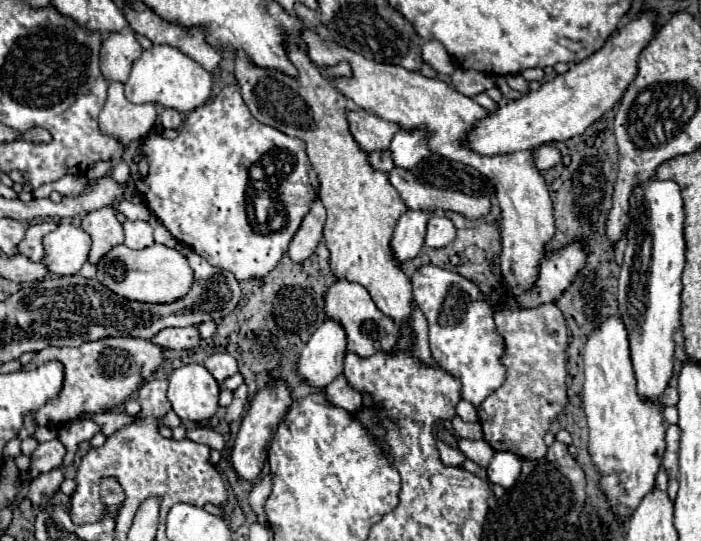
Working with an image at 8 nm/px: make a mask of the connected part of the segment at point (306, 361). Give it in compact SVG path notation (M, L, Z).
M326 320L310 336L298 358L298 378L316 390L324 390L342 374L346 334L340 324Z

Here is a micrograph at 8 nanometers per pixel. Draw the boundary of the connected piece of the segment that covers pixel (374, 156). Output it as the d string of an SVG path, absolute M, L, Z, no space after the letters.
M390 150L372 152L368 158L370 158L370 164L372 164L376 170L382 170L382 172L390 172L390 170L394 168L394 160L392 160L392 154L390 154Z

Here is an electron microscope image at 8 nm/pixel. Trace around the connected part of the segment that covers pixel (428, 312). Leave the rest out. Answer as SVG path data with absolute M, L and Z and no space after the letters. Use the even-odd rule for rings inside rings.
M434 264L420 266L412 276L412 286L414 300L430 326L432 358L446 372L460 376L464 400L472 404L484 402L506 380L506 366L502 362L506 348L504 340L496 332L490 296L468 278Z

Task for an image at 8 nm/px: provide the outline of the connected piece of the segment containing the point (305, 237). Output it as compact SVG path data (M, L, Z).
M316 198L310 206L310 212L304 216L298 232L294 234L288 254L294 262L304 262L318 246L318 242L322 240L322 228L326 222L326 210L320 202L320 198Z

